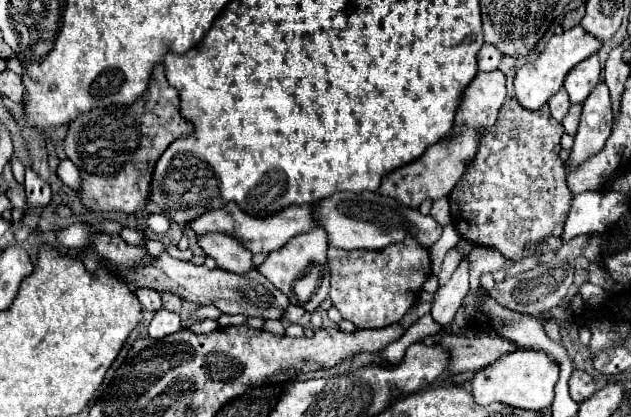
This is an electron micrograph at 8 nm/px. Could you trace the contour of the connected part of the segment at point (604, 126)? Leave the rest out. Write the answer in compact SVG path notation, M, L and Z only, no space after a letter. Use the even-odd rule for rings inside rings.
M599 83L591 95L583 101L583 113L579 131L575 135L575 143L571 147L571 155L565 161L567 169L575 169L577 165L585 163L589 157L597 155L613 127L611 103L609 103L609 89L605 83Z

